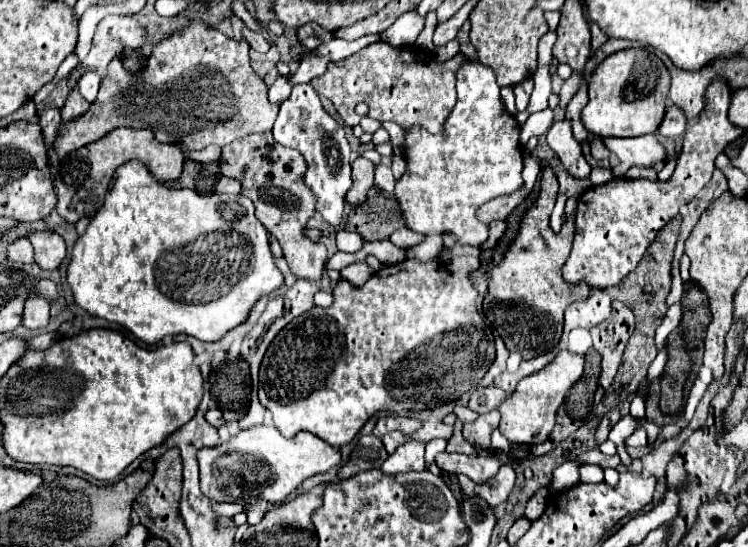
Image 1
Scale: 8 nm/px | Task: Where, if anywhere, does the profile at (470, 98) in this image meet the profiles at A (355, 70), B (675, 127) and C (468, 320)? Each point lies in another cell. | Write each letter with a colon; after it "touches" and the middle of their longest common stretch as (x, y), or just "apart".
A: touches (449, 111)
B: apart
C: touches (421, 262)

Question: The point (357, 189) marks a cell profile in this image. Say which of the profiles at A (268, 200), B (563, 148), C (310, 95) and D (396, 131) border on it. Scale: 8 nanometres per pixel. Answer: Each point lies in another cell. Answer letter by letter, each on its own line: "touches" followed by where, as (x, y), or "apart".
A: apart
B: apart
C: touches (351, 185)
D: apart

